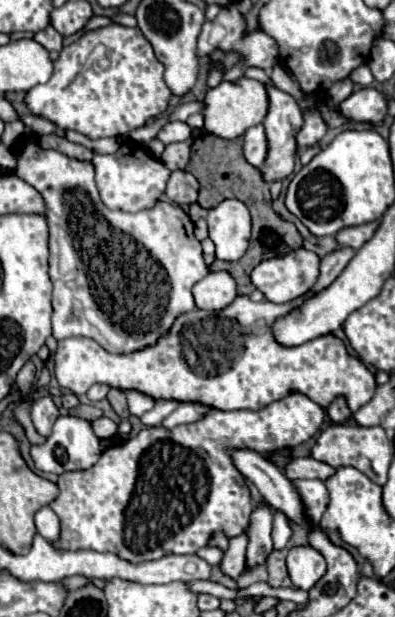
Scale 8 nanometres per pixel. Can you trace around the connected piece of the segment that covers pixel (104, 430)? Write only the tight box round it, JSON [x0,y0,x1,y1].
[91,416,117,438]

